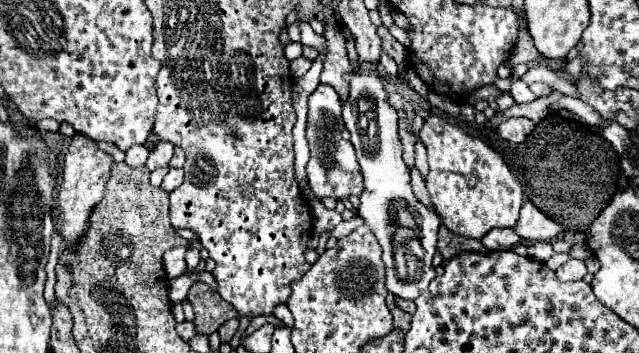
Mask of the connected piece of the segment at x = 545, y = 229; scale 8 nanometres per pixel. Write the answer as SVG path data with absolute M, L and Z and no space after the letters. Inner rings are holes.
M526 200L520 208L520 218L514 232L528 242L550 242L558 238L564 230L560 228L560 224L544 216L530 200Z

